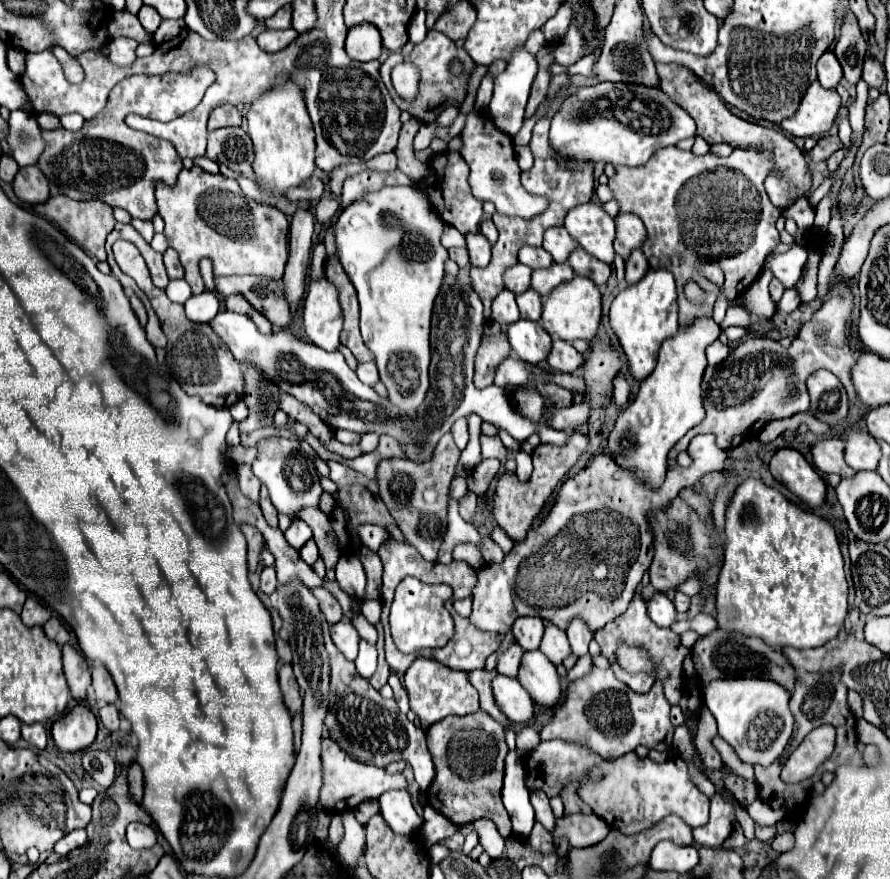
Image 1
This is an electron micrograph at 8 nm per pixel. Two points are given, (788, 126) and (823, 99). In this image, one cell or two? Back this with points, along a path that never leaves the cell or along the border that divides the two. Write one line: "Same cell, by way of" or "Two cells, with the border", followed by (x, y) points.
Same cell, by way of (803, 128)

